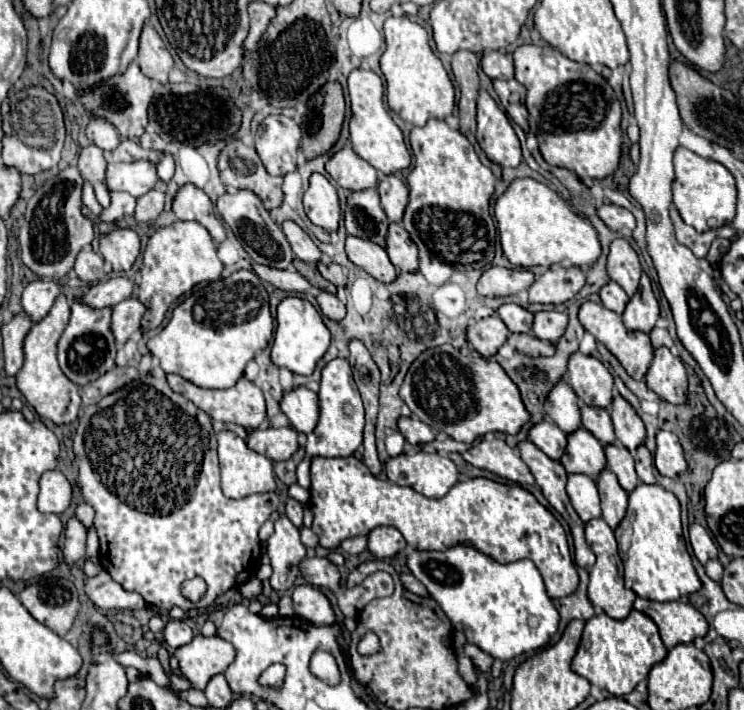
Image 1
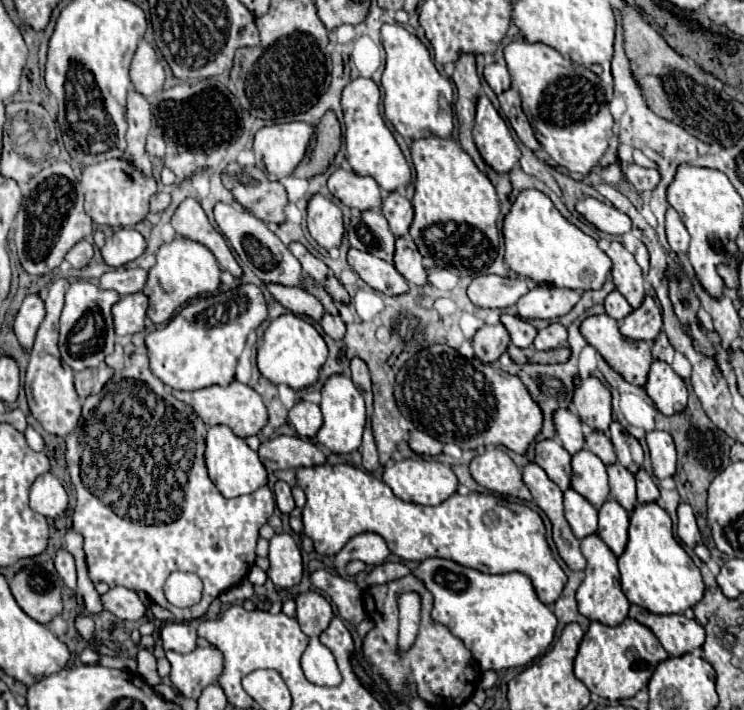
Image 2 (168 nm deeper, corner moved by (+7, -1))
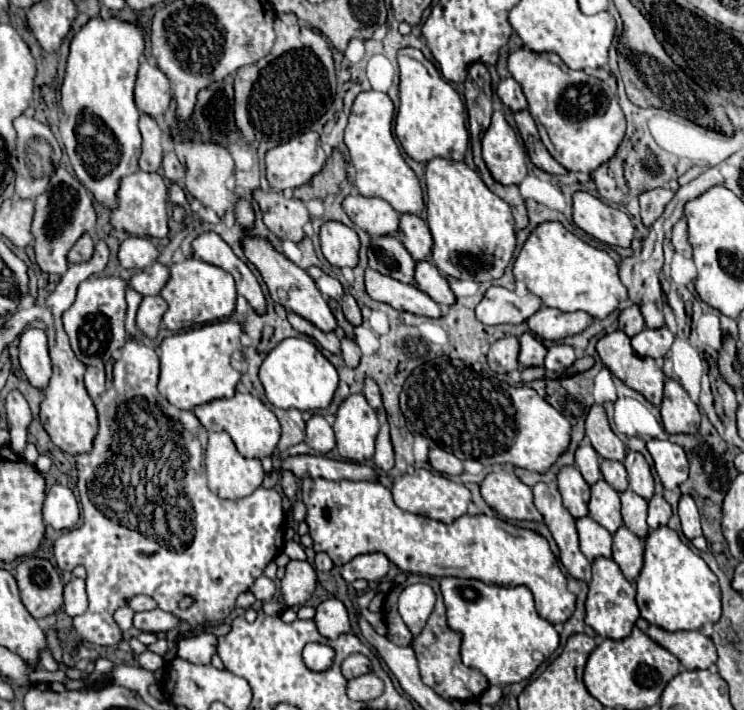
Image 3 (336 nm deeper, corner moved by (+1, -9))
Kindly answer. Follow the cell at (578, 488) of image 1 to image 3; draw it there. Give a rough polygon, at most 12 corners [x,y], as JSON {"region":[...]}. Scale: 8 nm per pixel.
{"region":[[590,517],[576,521],[588,561],[612,557],[612,535]]}

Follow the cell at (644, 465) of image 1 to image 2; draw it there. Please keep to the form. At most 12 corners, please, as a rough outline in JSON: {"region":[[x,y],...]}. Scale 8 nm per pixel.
{"region":[[640,469],[636,473],[638,501],[656,501],[660,491],[652,477]]}

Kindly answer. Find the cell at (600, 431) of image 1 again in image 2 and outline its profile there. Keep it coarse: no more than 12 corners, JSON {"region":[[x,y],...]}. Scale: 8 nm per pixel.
{"region":[[602,431],[586,435],[586,449],[606,465],[616,461],[612,441]]}

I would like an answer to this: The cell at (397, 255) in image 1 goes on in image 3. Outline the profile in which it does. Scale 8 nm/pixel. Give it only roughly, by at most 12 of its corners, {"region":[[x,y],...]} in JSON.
{"region":[[428,261],[416,263],[418,289],[446,307],[456,303],[448,281]]}

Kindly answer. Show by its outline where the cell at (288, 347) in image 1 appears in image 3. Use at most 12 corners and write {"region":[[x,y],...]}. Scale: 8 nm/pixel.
{"region":[[284,339],[260,381],[278,409],[326,409],[334,365],[314,343]]}

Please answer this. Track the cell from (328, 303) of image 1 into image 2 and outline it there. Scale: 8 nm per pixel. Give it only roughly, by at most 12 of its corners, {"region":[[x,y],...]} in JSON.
{"region":[[324,313],[322,329],[332,339],[344,337],[344,321],[340,315]]}

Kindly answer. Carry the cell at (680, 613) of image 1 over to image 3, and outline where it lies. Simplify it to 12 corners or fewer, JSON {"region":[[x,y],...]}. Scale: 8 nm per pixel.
{"region":[[636,621],[686,671],[710,669],[718,655],[700,631],[668,633]]}

